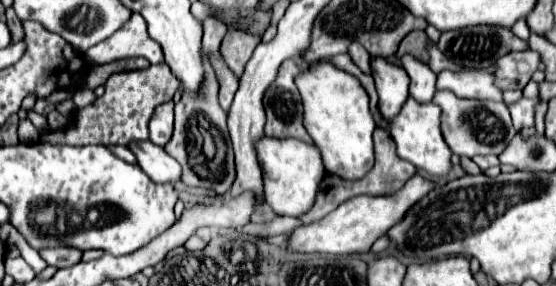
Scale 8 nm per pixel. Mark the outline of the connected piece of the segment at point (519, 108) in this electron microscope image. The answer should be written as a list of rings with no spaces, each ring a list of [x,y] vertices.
[[[522,97],[518,103],[510,105],[510,115],[512,115],[512,123],[514,123],[516,131],[534,125],[534,105],[538,101],[540,99],[526,99],[526,97]]]

